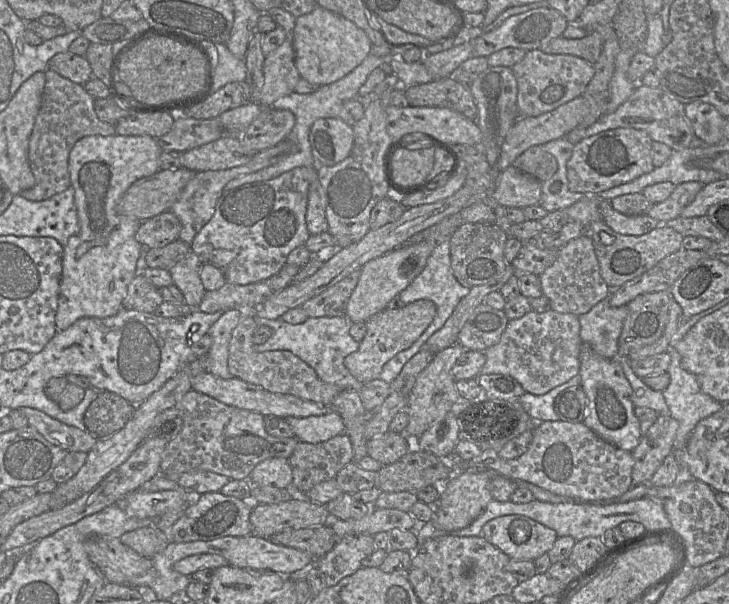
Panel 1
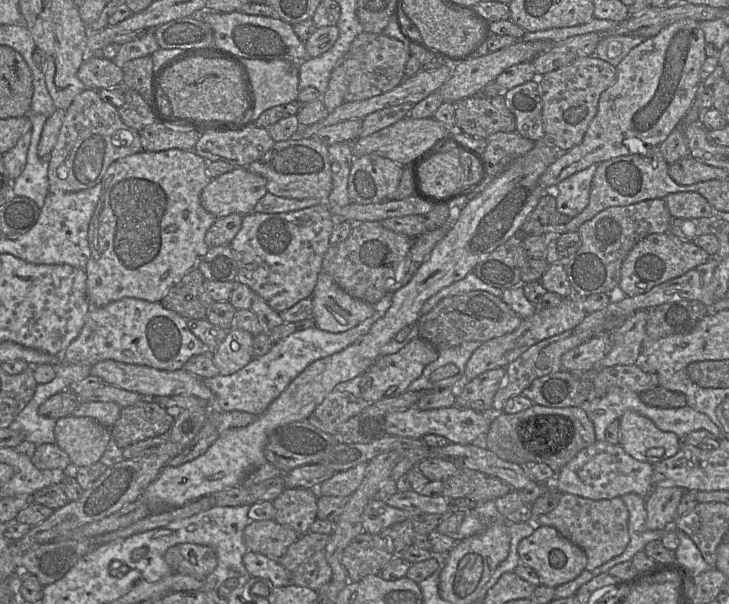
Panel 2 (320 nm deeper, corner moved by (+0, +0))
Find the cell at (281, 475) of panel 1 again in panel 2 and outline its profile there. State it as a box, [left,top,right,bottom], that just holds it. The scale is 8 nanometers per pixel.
[272,488,317,535]

